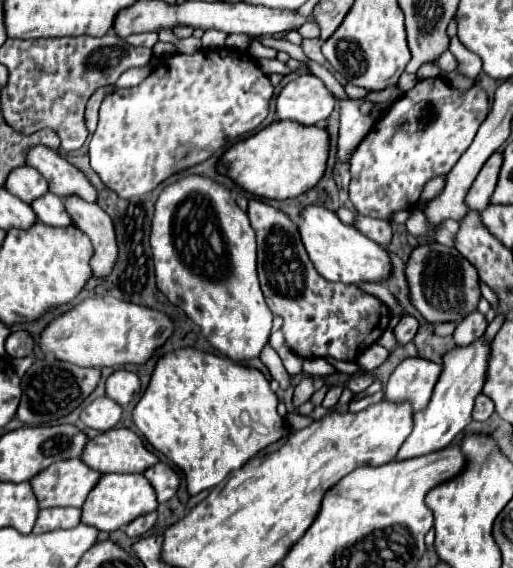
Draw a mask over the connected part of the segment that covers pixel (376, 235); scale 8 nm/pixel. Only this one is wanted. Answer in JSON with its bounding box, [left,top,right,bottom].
[353,216,391,246]

